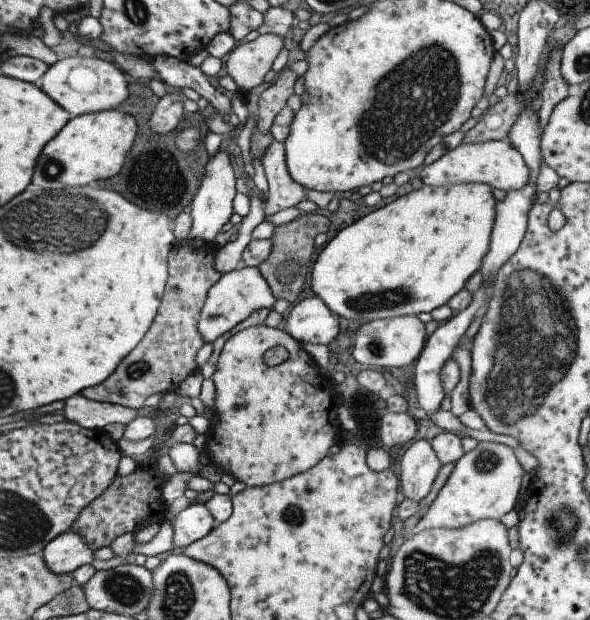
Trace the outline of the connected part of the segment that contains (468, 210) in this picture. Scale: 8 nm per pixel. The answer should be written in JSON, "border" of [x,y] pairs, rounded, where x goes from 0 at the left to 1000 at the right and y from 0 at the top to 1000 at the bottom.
{"border":[[[771,295],[751,302],[727,302],[717,298],[712,305],[700,306],[671,319],[663,327],[649,331],[617,347],[593,363],[576,369],[566,382],[553,389],[534,410],[527,427],[527,466],[534,477],[549,489],[551,495],[575,511],[592,518],[629,518],[629,515],[656,515],[676,510],[707,508],[714,503],[734,502],[754,492],[768,476],[786,463],[788,455],[803,437],[815,431],[815,423],[825,402],[829,402],[829,381],[839,356],[839,321],[832,311],[834,303],[819,295]]]}

